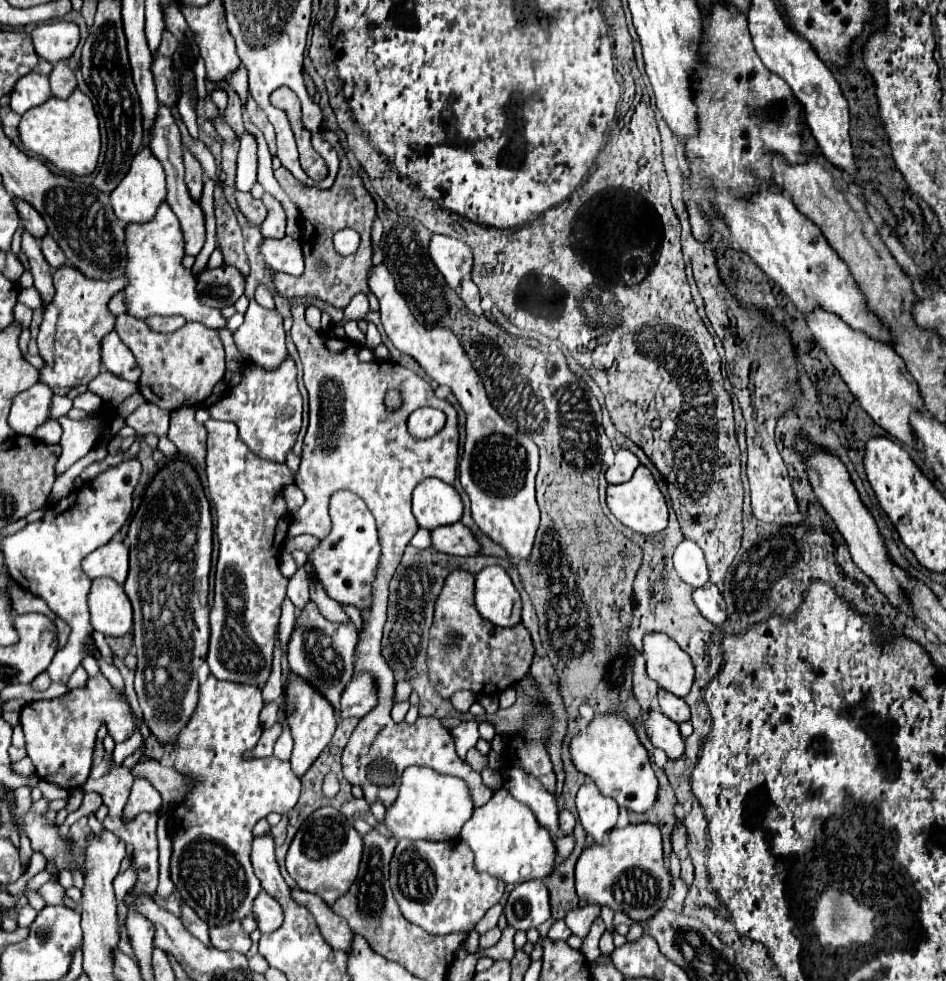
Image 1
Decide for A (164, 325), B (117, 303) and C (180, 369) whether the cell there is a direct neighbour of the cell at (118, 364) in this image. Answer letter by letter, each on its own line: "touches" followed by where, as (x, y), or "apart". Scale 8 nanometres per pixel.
A: apart
B: apart
C: touches (132, 353)

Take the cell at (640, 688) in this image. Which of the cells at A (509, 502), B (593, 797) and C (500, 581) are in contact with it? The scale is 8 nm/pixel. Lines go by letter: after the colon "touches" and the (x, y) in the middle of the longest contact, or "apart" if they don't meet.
A: apart
B: apart
C: apart

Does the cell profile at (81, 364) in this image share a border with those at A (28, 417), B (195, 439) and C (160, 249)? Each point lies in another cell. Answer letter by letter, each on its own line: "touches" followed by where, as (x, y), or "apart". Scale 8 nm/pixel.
A: touches (48, 387)
B: apart
C: touches (127, 281)

